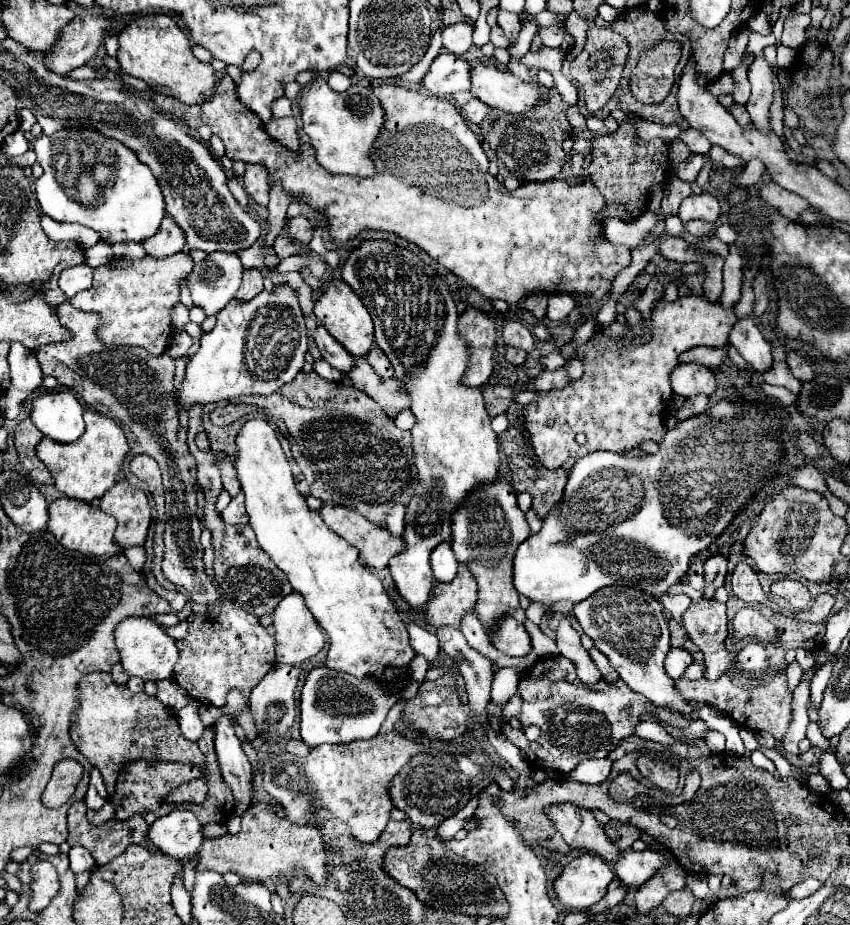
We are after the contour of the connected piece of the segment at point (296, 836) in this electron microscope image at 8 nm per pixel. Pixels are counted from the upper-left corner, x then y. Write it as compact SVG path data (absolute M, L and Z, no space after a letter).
M253 803L245 813L241 821L241 831L231 835L223 835L219 839L203 839L199 859L195 865L195 871L217 871L217 873L235 873L243 881L253 883L265 883L267 877L275 879L279 877L295 877L301 869L305 873L305 879L311 881L317 887L323 887L329 881L327 875L327 855L329 849L325 847L321 839L321 831L317 827L299 827L291 825L285 819L283 809L275 803Z

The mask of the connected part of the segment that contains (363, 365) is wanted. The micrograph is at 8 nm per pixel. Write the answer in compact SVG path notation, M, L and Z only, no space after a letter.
M357 359L355 369L349 373L353 385L361 391L365 391L371 399L375 399L389 417L395 417L397 413L401 413L403 409L411 407L411 399L407 389L403 387L403 383L395 377L391 379L383 379L379 377L371 365L367 363L367 359Z

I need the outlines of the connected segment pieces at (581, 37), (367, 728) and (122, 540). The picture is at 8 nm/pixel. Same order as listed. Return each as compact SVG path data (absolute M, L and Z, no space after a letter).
M571 13L567 17L567 31L573 35L575 39L575 49L573 49L573 57L577 53L581 53L583 43L585 43L585 33L587 33L587 21L583 17L579 17L577 13Z
M315 667L307 673L305 685L301 689L301 741L305 745L317 747L323 743L339 745L375 737L399 695L401 687L397 683L381 683L373 677L357 679L349 673L333 671L327 667Z
M123 479L117 481L99 501L99 507L117 519L115 543L121 549L145 543L151 523L151 507L141 489L135 489L127 479Z

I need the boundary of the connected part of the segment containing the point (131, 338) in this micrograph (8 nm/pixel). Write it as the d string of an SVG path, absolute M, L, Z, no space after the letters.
M185 253L173 257L155 259L111 259L93 271L93 287L77 293L71 305L81 311L99 311L103 315L103 325L99 327L99 337L107 343L119 345L139 345L149 353L163 353L171 337L171 309L179 303L177 281L193 271L193 259Z

